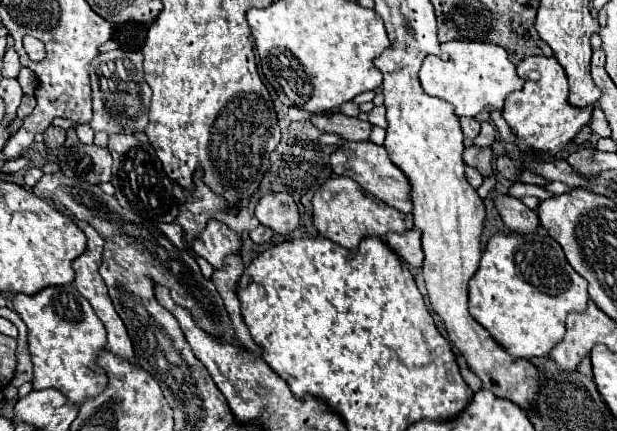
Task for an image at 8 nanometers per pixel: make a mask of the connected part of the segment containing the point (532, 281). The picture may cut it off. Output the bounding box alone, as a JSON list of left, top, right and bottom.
[469,232,587,358]

